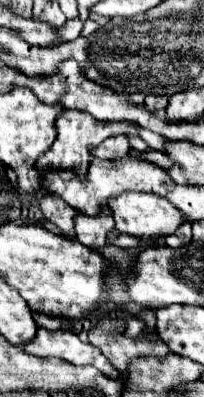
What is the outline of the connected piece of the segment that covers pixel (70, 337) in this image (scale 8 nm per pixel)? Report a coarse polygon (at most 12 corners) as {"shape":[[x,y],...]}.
{"shape":[[41,327],[25,351],[73,365],[95,365],[121,379],[95,345],[71,329]]}

